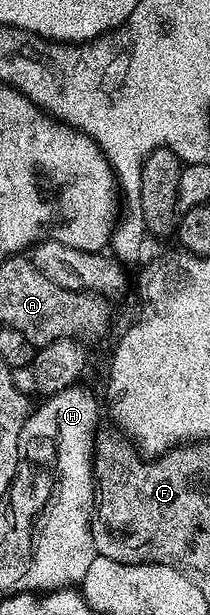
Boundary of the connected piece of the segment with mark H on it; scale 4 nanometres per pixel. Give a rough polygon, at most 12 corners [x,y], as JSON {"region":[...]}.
{"region":[[46,396],[21,444],[55,443],[59,483],[37,525],[55,551],[37,594],[76,586],[97,556],[93,442],[99,397]]}

